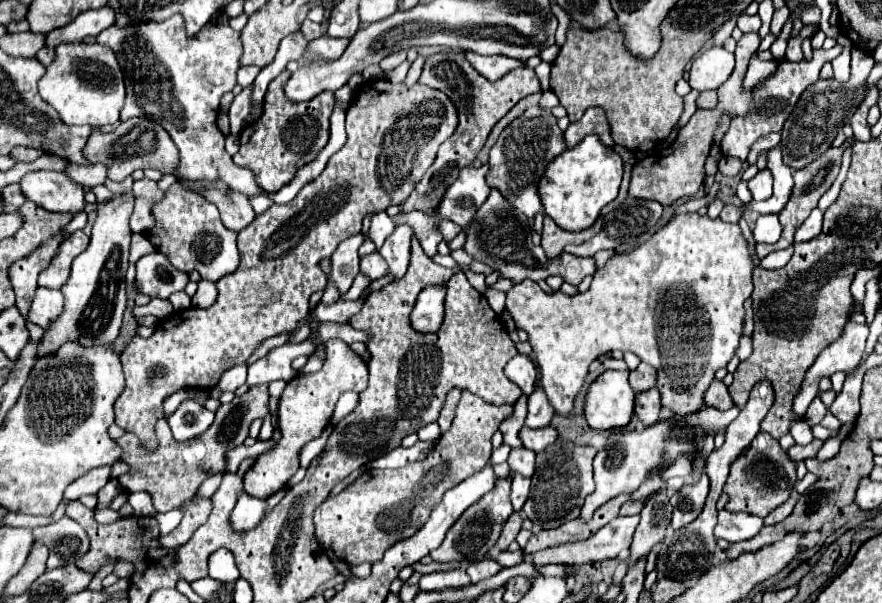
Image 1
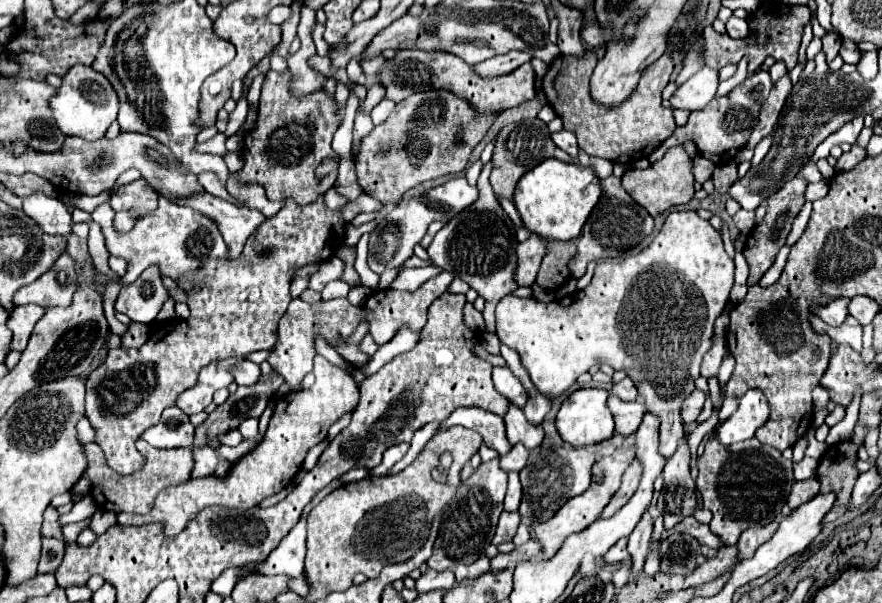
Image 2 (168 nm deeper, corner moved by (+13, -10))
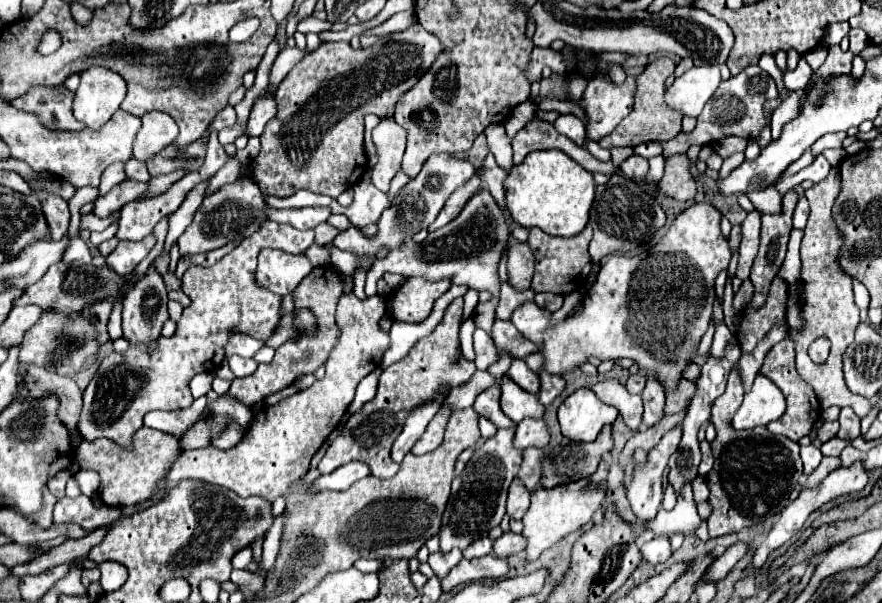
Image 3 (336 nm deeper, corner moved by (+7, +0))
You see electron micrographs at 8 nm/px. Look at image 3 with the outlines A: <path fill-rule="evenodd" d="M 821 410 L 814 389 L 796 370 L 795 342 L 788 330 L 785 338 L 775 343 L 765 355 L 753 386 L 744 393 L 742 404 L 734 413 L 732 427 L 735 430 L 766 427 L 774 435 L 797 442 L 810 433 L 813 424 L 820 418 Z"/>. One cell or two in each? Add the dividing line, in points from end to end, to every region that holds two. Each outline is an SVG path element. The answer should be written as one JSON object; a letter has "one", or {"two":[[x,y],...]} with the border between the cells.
{"A":{"two":[[759,374],[764,374],[782,392],[785,399],[785,409],[783,412],[764,426]]}}

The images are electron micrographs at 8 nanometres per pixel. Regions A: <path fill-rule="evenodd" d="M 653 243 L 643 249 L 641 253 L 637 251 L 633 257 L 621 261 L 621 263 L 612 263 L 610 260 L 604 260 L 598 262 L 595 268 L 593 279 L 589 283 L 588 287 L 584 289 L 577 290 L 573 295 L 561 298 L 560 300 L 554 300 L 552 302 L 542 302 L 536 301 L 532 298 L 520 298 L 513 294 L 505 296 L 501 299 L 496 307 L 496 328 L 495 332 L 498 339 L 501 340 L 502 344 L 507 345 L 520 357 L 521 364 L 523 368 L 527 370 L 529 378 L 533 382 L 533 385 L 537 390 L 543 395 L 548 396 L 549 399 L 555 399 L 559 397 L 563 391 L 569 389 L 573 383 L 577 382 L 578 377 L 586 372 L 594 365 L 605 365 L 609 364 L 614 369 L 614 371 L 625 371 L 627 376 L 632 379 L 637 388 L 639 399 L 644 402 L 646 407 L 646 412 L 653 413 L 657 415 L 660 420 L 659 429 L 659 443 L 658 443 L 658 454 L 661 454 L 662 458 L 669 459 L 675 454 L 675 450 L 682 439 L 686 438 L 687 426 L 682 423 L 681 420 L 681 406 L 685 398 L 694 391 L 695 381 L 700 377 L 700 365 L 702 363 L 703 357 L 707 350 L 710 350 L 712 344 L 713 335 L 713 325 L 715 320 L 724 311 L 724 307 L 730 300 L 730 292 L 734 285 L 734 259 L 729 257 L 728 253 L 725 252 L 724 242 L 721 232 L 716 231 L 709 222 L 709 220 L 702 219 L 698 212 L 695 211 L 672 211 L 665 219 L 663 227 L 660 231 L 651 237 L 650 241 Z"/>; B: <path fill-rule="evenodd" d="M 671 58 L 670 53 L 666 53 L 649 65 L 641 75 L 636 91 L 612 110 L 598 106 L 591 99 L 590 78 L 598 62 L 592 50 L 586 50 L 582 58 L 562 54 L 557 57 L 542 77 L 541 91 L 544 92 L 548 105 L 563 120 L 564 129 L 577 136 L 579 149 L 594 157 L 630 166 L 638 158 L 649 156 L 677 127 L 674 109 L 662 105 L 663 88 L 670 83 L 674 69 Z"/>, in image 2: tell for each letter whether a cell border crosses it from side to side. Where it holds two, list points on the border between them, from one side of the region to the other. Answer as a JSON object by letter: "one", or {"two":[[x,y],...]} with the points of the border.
{"A":"one","B":"one"}

